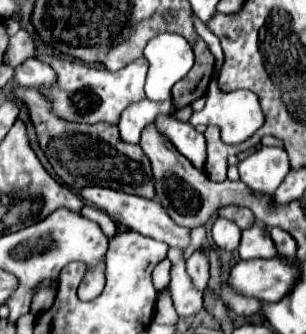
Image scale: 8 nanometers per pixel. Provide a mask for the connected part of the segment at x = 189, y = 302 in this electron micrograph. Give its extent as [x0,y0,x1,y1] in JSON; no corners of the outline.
[166,247,202,315]

